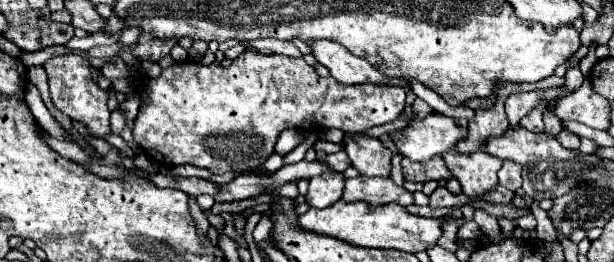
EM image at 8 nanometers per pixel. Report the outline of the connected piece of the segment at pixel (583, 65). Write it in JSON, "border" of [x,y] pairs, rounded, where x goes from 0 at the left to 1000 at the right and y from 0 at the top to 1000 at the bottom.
{"border":[[[966,172],[966,179],[959,183],[958,206],[946,225],[943,260],[953,294],[956,286],[961,286],[966,256],[972,237],[972,221],[969,214],[969,191],[971,191],[971,176]]]}

